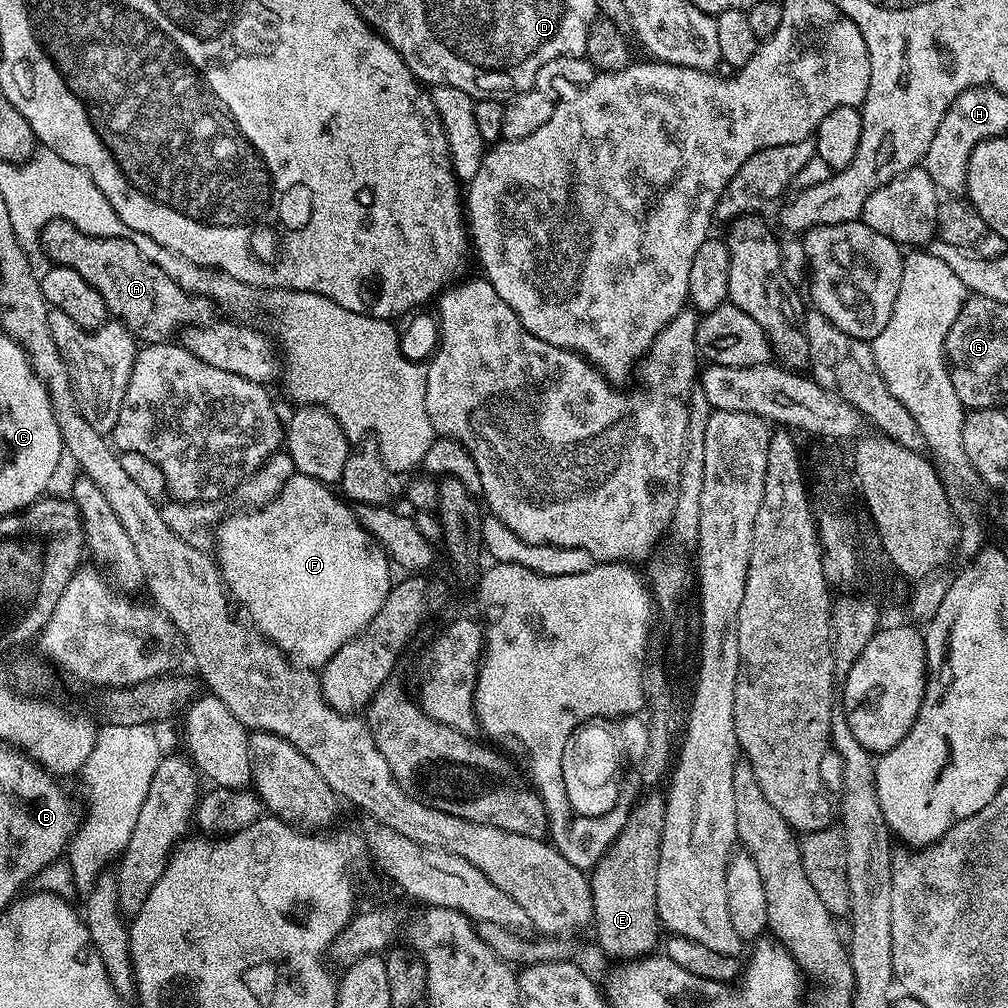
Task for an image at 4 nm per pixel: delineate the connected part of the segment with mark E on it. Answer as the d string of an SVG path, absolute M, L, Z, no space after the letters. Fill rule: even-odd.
M663 795L644 798L637 799L632 805L632 812L626 818L622 830L590 872L596 940L601 950L613 956L616 962L655 953L662 940L662 925L658 914L658 858L662 850L662 830L666 826L666 800Z

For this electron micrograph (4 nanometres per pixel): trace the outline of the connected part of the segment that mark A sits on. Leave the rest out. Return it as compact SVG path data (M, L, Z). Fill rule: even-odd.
M51 220L40 234L40 244L53 265L78 270L106 302L109 313L132 331L137 341L144 344L166 344L175 334L201 324L213 323L213 301L207 296L191 296L166 270L154 266L142 254L128 236L102 238L82 234L70 222Z

